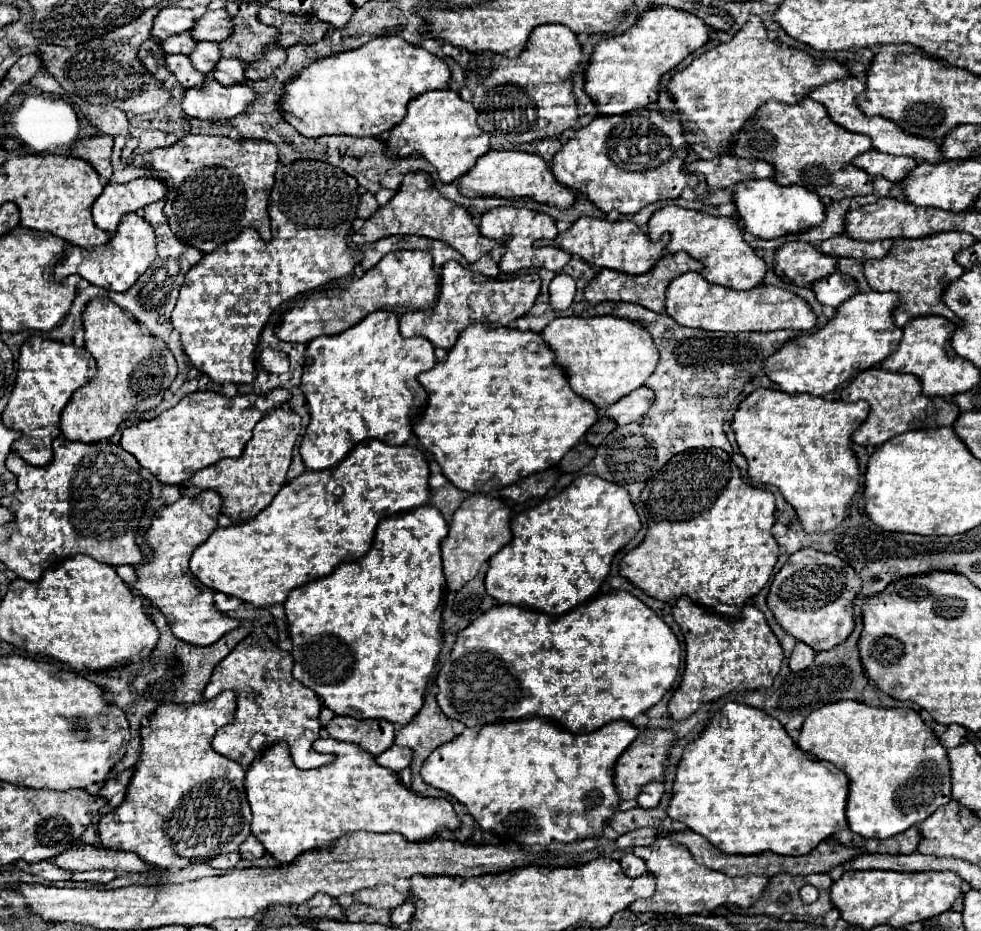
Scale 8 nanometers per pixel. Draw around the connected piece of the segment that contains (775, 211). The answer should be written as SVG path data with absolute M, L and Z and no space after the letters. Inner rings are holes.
M748 180L734 188L734 204L744 230L762 240L774 240L784 234L802 232L824 220L824 204L814 192L800 186L778 186L774 180Z

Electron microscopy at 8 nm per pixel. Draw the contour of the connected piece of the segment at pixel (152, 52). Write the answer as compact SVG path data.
M152 38L146 40L146 42L140 46L138 56L140 56L144 68L148 68L148 72L150 72L152 76L156 76L156 80L160 80L162 84L170 80L172 74L166 70L166 62L164 62L166 54L164 54L162 48L156 44L156 40L152 40Z

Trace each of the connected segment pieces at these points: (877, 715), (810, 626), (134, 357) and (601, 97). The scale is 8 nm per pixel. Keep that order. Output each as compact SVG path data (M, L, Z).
M838 700L808 714L798 748L832 762L848 780L846 820L862 838L890 838L920 824L950 798L950 764L946 748L912 708L882 708Z
M804 548L794 552L782 570L774 574L766 602L786 634L808 644L816 652L822 652L838 646L850 636L854 628L852 600L856 598L860 584L860 576L846 562L832 554Z
M106 296L92 298L86 304L86 308L82 310L82 324L84 324L84 334L86 334L84 348L96 360L96 376L86 386L82 386L80 390L72 394L70 402L66 404L62 412L60 430L66 440L78 440L78 442L92 444L92 442L110 438L116 432L118 424L126 418L126 414L130 412L140 414L140 412L148 412L156 408L162 402L164 392L170 388L172 380L176 378L176 360L174 360L174 354L168 350L168 346L160 344L154 336L144 334L140 330L140 324L132 320L130 316L126 316L126 312Z
M668 6L650 8L638 16L636 24L630 30L596 44L588 68L584 70L584 92L592 98L600 114L624 114L636 108L646 108L658 100L658 82L662 74L678 66L688 54L700 50L706 42L708 42L708 26L700 18Z

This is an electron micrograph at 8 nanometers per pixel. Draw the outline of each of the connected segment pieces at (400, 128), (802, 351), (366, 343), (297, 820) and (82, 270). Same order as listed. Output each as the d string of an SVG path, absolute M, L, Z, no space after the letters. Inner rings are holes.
M432 90L428 94L420 94L418 98L408 102L406 116L390 130L386 138L388 158L398 160L404 156L420 154L426 158L438 172L440 180L450 184L464 176L474 162L490 150L490 134L482 132L476 126L476 110L470 102L464 102L456 92Z
M860 292L836 308L834 318L822 330L800 334L774 352L764 362L764 374L786 394L822 396L842 382L868 370L888 358L900 344L902 330L892 322L892 310L898 304L894 292Z
M378 310L342 334L314 338L306 346L304 358L306 368L302 374L302 392L310 406L310 424L300 444L300 456L308 470L328 470L336 466L356 444L368 438L376 438L394 446L406 444L406 440L412 436L412 420L426 404L426 392L416 376L436 364L434 346L430 340L402 338L398 332L396 314Z
M318 738L316 740L316 752L334 754L334 762L320 766L316 770L298 770L292 764L288 744L272 744L262 750L260 756L248 766L244 776L244 786L252 810L252 834L262 842L268 854L272 854L280 864L290 864L296 856L300 856L306 850L320 848L324 844L330 844L332 840L338 840L350 832L396 832L402 834L408 842L422 842L432 838L442 828L454 830L460 826L458 816L454 814L454 808L444 798L422 798L400 784L398 776L382 768L374 762L374 756L368 756L368 752L360 750L356 744L336 742L332 738Z
M128 214L120 222L122 222L120 228L102 246L94 246L86 250L80 246L68 246L64 252L64 258L56 264L56 270L54 270L56 280L62 280L70 274L80 274L90 284L106 290L114 290L114 292L124 292L130 286L134 286L138 276L144 274L146 268L156 258L156 244L154 244L156 236L152 226L138 214Z

